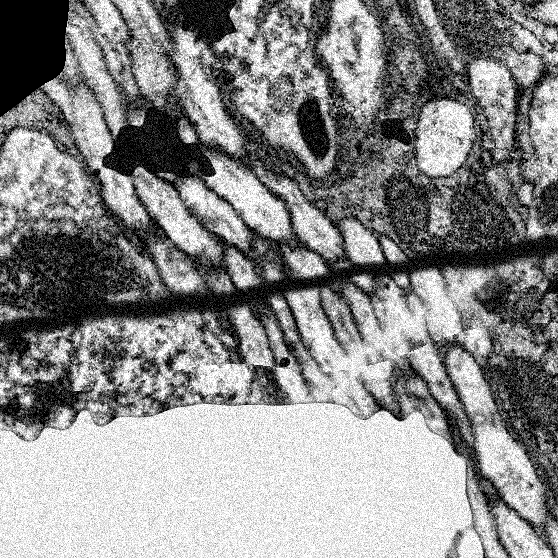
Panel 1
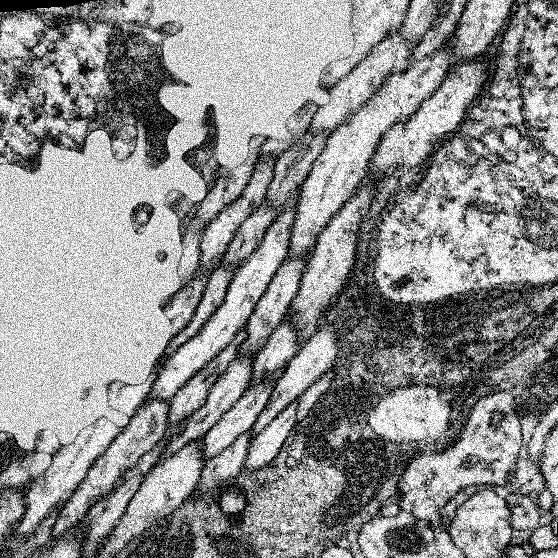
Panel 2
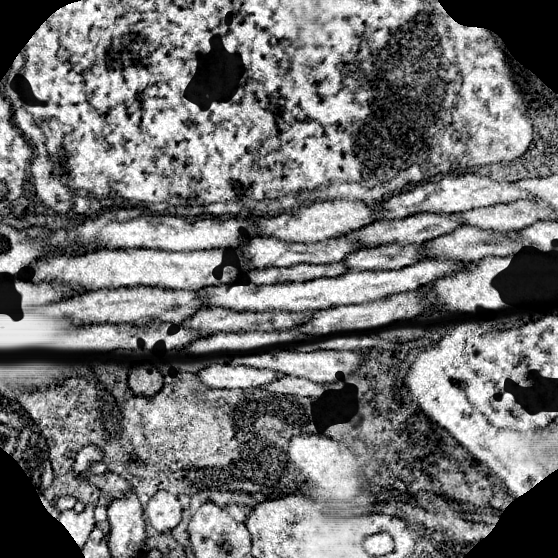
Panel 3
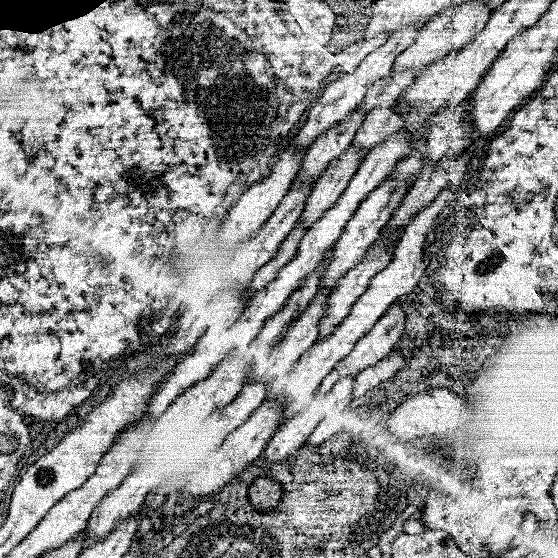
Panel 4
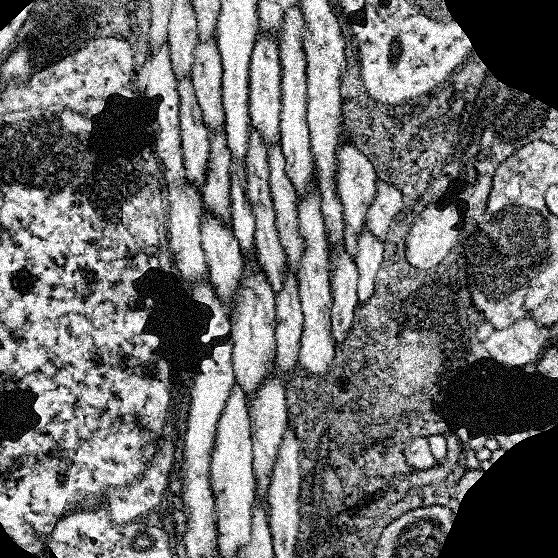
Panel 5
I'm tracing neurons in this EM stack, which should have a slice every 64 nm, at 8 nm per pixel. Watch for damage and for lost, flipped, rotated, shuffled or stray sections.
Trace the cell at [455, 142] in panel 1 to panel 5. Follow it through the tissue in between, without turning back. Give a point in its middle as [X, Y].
[435, 232]

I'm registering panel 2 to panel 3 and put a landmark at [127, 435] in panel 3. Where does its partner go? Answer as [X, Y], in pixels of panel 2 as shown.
[258, 545]

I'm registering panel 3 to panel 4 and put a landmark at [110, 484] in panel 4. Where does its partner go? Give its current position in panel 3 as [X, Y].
[44, 301]

